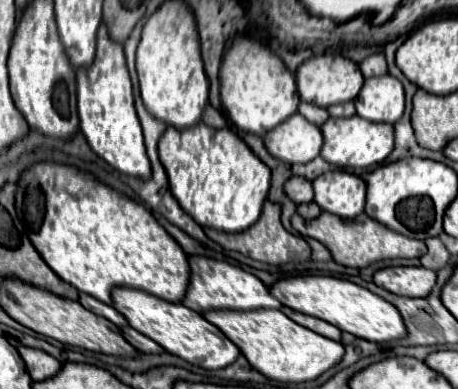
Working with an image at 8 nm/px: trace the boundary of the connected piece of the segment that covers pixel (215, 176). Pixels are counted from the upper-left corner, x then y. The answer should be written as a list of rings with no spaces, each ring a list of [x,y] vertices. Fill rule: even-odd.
[[[202,121],[192,131],[172,131],[172,127],[166,127],[158,143],[158,155],[168,173],[172,195],[202,227],[238,233],[260,217],[270,189],[270,171],[228,127],[212,129]]]

